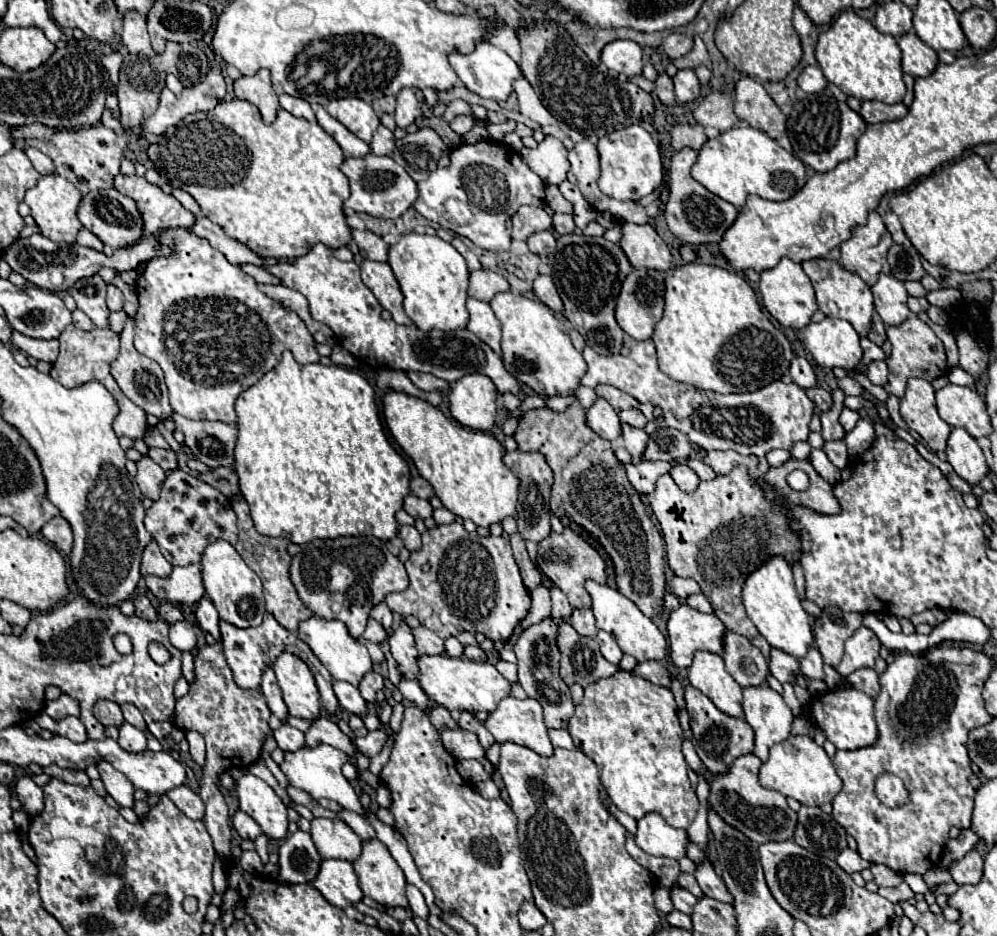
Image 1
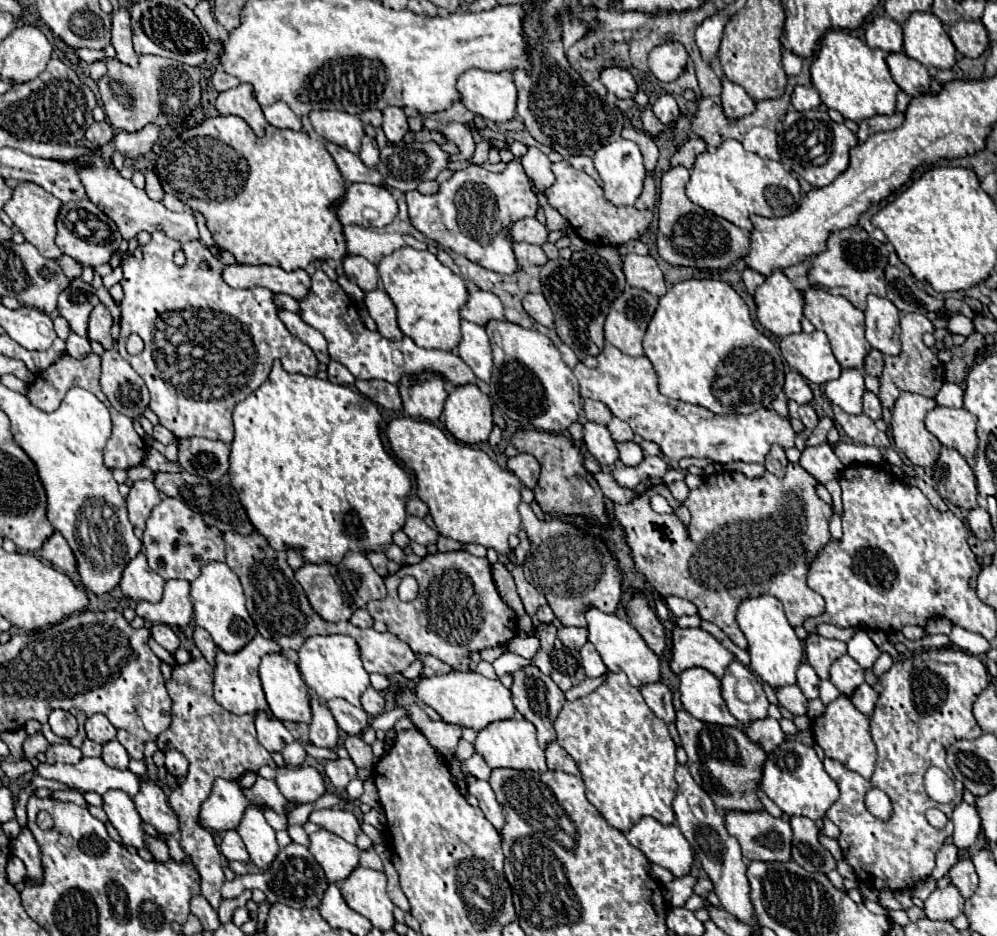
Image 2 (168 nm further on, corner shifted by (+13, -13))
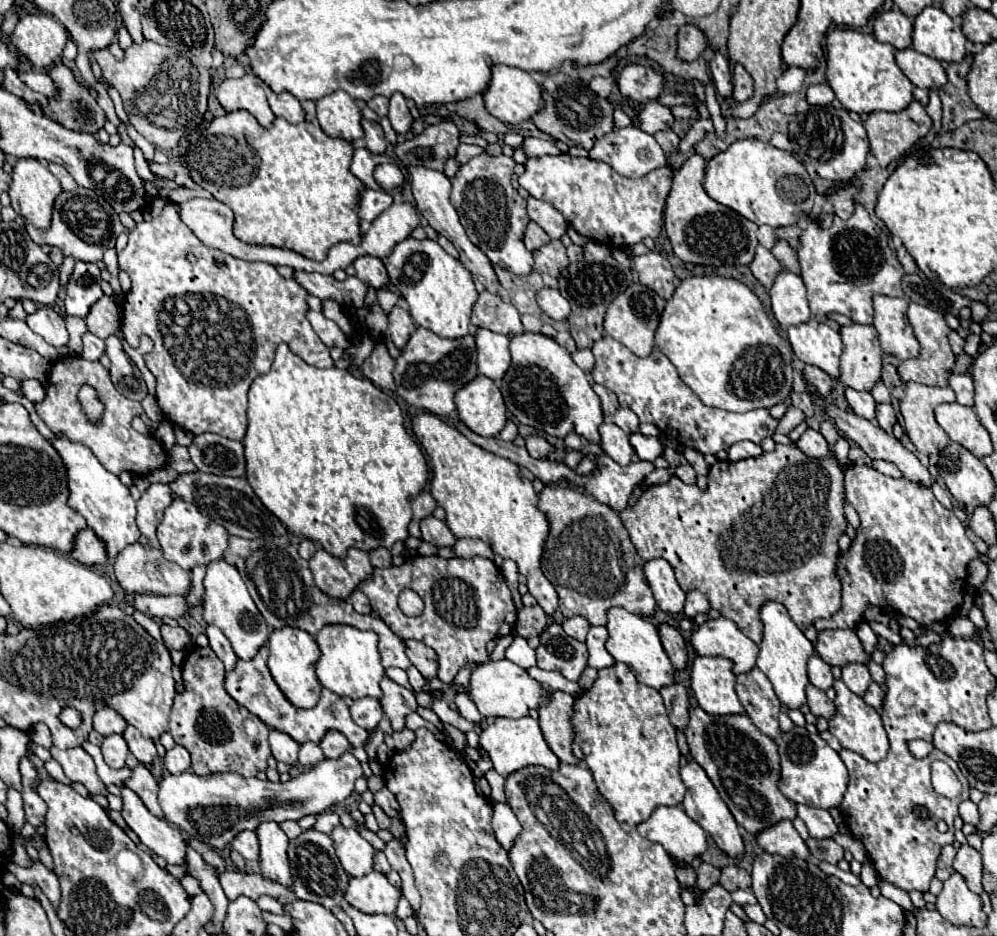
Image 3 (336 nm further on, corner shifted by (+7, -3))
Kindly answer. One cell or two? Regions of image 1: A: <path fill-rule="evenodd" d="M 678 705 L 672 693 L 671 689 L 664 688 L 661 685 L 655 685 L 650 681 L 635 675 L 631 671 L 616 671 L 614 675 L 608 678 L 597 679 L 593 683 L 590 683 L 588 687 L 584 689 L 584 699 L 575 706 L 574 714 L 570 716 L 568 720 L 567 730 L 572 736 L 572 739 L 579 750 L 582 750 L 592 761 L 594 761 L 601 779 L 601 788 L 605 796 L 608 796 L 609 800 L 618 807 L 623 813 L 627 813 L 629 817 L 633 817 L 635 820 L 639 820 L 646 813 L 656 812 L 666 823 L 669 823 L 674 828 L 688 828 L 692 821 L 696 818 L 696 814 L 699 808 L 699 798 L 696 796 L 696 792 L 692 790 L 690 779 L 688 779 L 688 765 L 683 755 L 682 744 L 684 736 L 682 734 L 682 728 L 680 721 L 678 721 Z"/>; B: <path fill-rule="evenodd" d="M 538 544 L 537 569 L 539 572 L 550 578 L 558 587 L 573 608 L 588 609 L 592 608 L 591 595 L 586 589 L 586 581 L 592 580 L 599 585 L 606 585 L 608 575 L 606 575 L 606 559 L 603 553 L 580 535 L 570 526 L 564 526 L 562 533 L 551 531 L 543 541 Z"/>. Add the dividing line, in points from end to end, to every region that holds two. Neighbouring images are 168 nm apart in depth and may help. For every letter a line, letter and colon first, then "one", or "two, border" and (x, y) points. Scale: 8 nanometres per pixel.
A: one
B: one

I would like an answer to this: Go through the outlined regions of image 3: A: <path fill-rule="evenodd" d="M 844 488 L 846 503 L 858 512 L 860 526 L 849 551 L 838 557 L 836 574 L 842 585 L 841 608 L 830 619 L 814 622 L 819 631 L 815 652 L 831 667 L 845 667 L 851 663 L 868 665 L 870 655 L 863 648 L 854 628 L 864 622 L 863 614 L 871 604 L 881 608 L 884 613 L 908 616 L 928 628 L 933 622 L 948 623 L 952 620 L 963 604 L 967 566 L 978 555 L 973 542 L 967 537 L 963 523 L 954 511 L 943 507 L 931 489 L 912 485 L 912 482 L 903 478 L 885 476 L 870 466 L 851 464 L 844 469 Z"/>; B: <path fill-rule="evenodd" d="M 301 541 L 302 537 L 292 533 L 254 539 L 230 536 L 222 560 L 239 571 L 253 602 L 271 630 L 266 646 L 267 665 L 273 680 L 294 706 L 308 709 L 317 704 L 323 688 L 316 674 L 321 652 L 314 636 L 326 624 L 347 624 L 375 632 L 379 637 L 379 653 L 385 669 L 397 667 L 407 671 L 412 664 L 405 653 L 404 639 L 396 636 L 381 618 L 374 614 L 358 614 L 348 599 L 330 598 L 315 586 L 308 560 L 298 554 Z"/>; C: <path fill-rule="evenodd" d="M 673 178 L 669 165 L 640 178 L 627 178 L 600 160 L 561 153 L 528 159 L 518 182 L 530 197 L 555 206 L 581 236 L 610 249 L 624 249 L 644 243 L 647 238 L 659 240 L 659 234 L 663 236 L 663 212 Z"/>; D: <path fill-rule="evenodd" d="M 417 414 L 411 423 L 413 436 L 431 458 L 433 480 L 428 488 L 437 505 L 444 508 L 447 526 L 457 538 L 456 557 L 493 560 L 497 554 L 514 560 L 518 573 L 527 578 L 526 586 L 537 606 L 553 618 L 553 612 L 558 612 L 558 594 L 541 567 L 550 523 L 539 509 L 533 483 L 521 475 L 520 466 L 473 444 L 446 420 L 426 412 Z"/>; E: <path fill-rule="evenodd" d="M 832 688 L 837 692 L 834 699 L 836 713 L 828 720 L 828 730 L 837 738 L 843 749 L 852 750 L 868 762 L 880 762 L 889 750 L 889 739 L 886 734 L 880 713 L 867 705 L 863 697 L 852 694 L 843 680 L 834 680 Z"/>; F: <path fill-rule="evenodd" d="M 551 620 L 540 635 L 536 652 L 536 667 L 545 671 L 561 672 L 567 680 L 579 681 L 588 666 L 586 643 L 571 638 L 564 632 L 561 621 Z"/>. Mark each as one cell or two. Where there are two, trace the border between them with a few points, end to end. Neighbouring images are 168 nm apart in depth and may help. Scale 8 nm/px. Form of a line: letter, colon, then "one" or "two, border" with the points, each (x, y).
A: two, border (853, 629), (838, 628), (819, 631)
B: two, border (271, 630), (283, 625), (291, 625), (305, 629), (313, 637)
C: one
D: two, border (457, 539), (459, 537), (475, 537), (480, 539), (494, 554)
E: one
F: one

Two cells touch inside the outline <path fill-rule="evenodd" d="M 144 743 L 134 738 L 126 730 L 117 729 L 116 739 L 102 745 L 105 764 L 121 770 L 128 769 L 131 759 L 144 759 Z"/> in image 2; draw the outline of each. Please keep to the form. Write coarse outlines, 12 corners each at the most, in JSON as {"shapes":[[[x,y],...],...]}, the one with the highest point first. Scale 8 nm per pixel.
{"shapes":[[[117,729],[116,740],[129,757],[144,759],[144,743]],[[116,739],[102,745],[105,764],[128,769],[132,759]]]}

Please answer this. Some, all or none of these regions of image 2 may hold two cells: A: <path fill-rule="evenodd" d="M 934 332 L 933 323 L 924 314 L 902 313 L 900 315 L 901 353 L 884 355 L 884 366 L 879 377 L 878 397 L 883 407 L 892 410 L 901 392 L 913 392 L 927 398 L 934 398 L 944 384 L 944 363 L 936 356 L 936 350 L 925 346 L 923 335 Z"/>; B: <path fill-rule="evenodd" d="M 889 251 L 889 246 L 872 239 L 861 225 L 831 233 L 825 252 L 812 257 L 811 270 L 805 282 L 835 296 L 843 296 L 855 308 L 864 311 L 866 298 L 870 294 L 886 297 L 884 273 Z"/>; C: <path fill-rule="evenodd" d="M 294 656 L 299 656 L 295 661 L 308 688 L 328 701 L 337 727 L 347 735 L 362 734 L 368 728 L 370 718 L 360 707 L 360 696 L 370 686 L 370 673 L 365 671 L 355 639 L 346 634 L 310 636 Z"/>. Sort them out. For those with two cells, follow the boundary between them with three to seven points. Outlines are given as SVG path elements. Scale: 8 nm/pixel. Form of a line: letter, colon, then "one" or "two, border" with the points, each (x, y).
A: one
B: one
C: two, border (328, 701), (331, 698), (341, 697), (359, 707)

